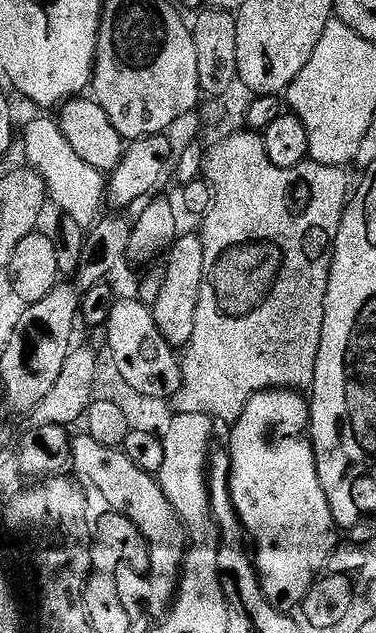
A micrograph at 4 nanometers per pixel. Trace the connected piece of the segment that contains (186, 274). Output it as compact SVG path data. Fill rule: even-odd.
M179 234L165 256L165 261L166 267L162 271L164 286L160 288L160 297L156 297L152 304L156 329L160 329L160 337L164 337L170 347L186 349L192 341L192 329L196 329L196 305L200 301L201 283L205 280L201 238L197 234Z

